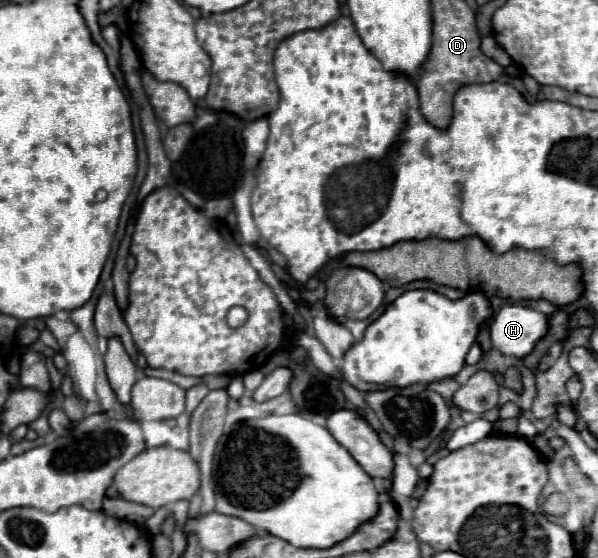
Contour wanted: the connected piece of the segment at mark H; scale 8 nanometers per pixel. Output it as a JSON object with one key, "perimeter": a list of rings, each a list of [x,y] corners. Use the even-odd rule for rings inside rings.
{"perimeter":[[[503,304],[489,322],[491,344],[505,356],[527,356],[547,334],[547,316],[519,304]]]}

